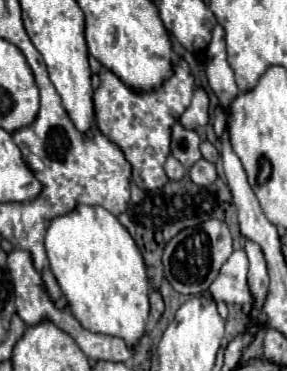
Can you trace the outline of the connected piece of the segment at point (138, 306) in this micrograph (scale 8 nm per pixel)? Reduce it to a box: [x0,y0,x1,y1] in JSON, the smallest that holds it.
[44,205,148,347]

